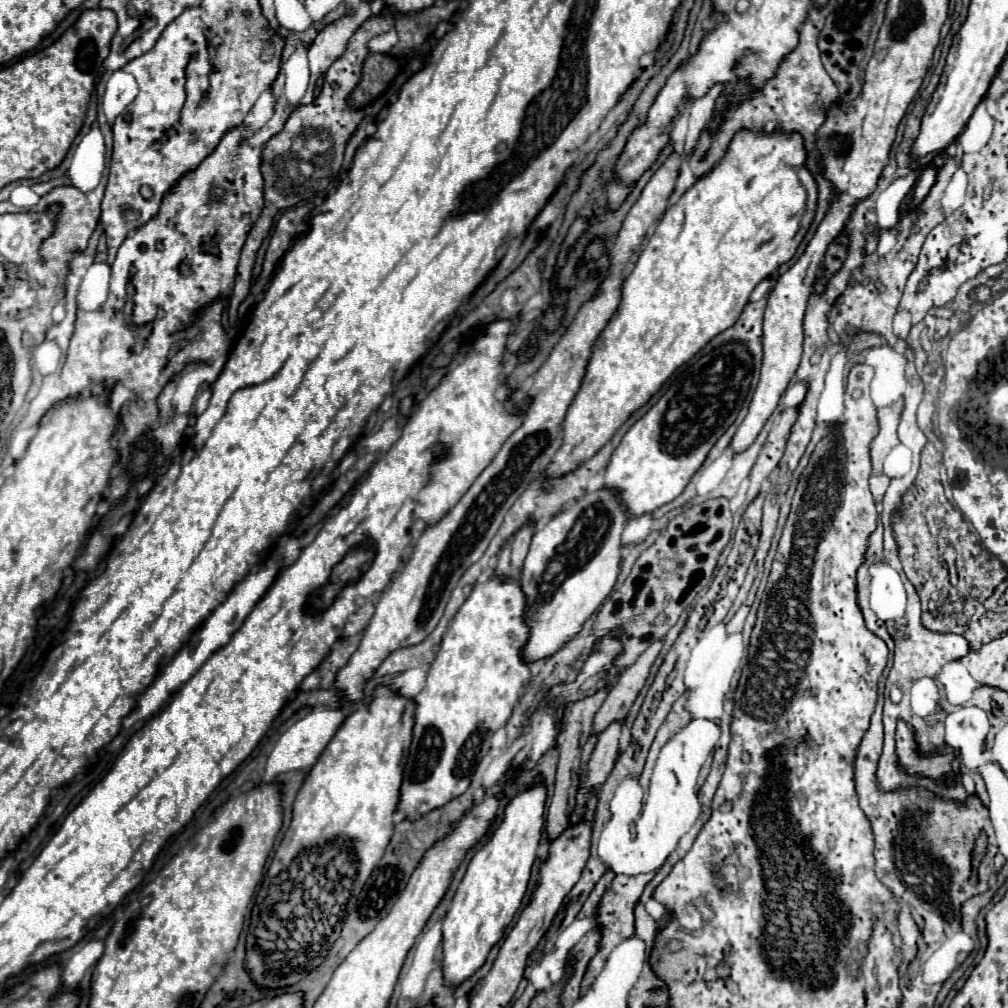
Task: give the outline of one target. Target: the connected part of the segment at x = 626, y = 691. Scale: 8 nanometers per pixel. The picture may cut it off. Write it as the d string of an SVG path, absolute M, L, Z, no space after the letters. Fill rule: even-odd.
M655 641L647 651L643 651L639 655L639 659L627 667L619 681L613 685L613 689L607 693L607 699L603 701L601 709L595 715L595 723L593 723L593 735L599 735L601 731L605 731L611 723L615 721L623 721L635 701L635 697L639 695L639 691L643 689L649 669L653 665L653 661L657 659L661 651L661 641Z

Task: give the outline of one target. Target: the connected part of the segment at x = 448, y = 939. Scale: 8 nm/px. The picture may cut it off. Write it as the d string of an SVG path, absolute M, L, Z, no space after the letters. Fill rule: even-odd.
M535 779L533 787L529 791L523 791L509 801L509 805L505 807L505 813L503 813L503 821L493 831L489 841L473 855L473 859L465 871L465 877L451 901L451 909L447 911L447 917L443 921L443 965L441 967L443 967L445 985L457 987L465 979L469 979L485 963L491 947L505 935L505 929L513 921L513 917L523 901L523 895L527 891L531 867L537 857L537 847L541 841L543 823L545 823L543 809L545 809L545 785L541 783L541 779Z

